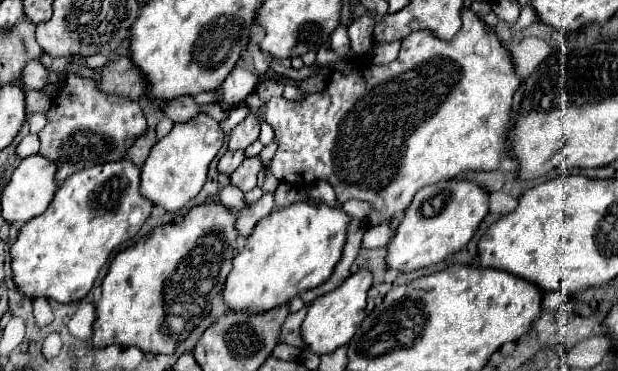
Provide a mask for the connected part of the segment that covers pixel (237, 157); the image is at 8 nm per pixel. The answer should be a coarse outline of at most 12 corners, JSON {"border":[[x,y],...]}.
{"border":[[227,150],[219,172],[233,174],[245,160],[243,150]]}

